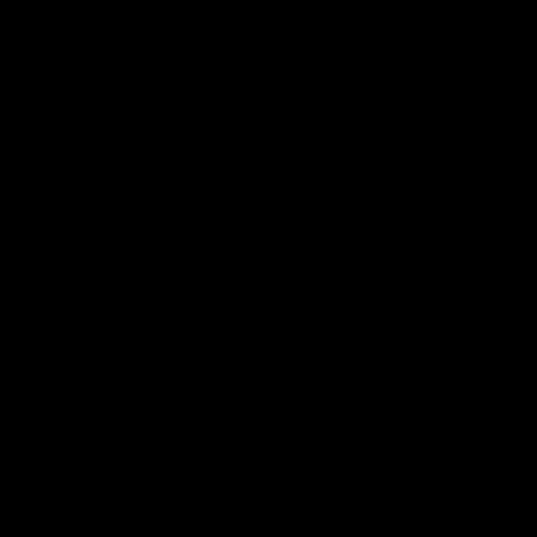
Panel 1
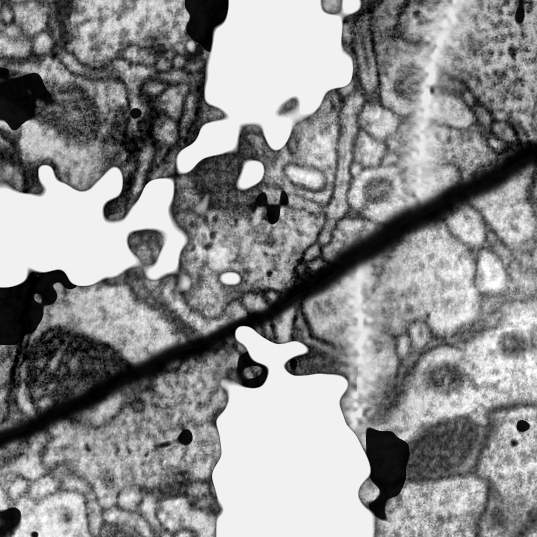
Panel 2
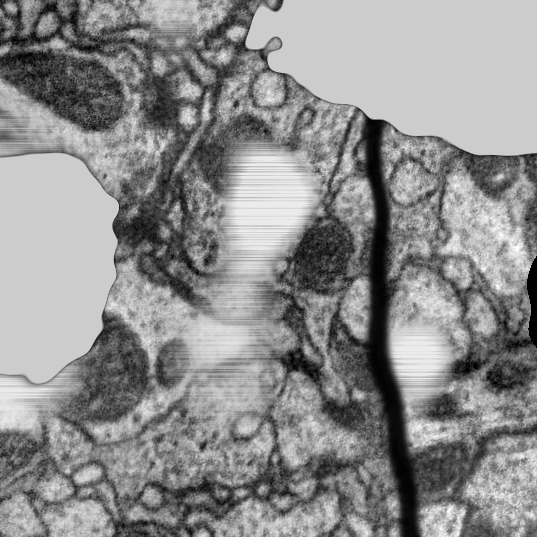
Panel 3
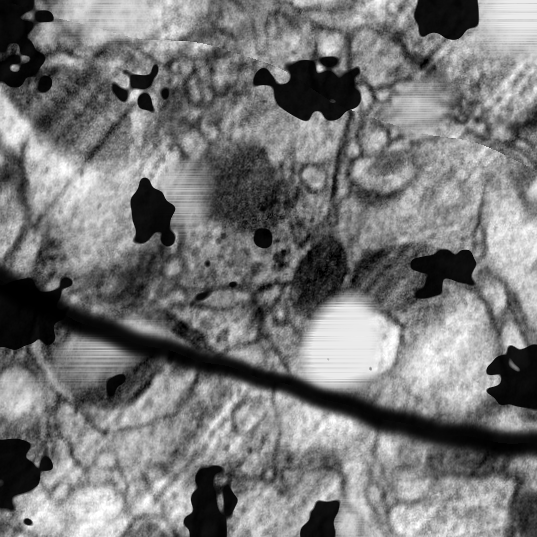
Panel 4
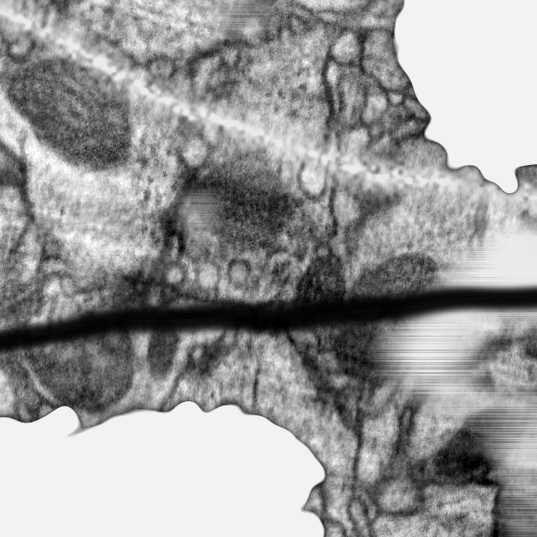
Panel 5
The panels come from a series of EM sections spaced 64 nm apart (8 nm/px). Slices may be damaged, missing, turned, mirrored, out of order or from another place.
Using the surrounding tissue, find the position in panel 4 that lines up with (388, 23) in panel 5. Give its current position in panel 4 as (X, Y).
(375, 22)

